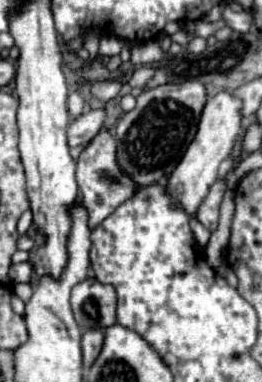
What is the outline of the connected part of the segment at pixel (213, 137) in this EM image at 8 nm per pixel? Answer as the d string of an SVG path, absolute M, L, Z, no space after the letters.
M222 90L216 96L210 96L202 110L202 116L198 122L198 132L196 132L190 148L178 162L178 168L174 168L170 182L166 186L170 196L174 196L174 200L178 200L188 214L192 214L192 216L196 214L200 202L208 194L210 186L216 182L220 162L232 154L232 150L240 142L242 134L244 134L242 100L236 94L232 94L230 90Z

